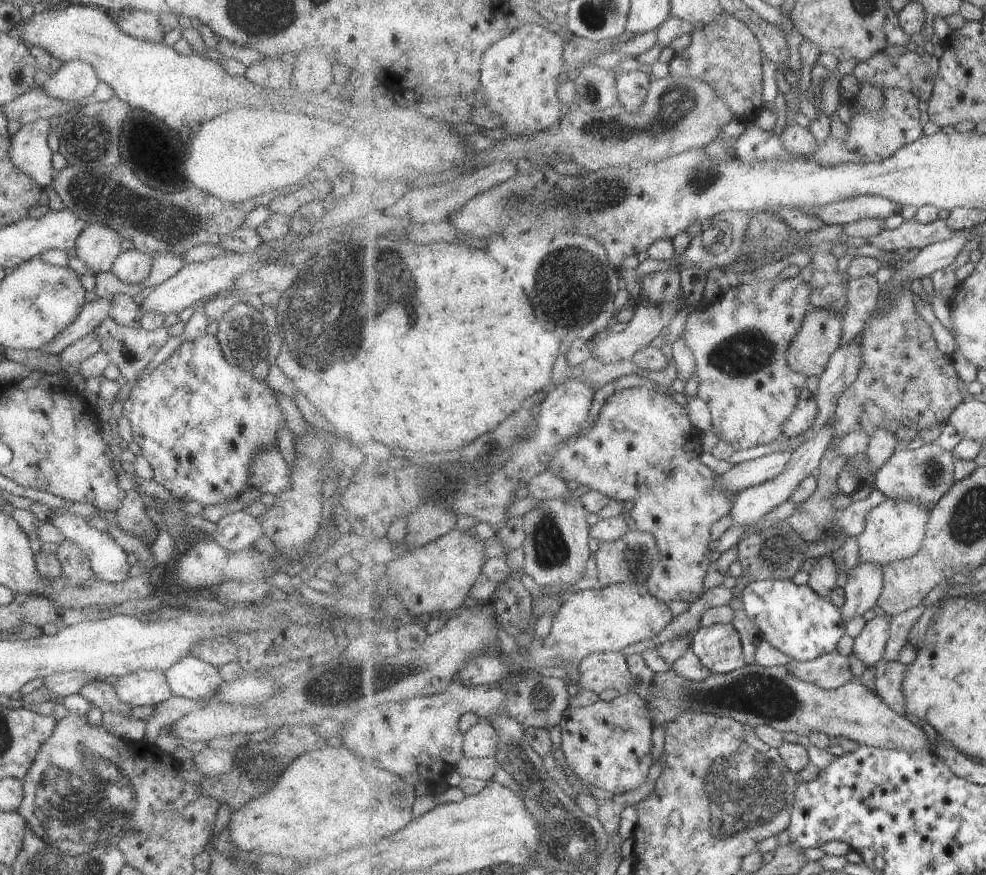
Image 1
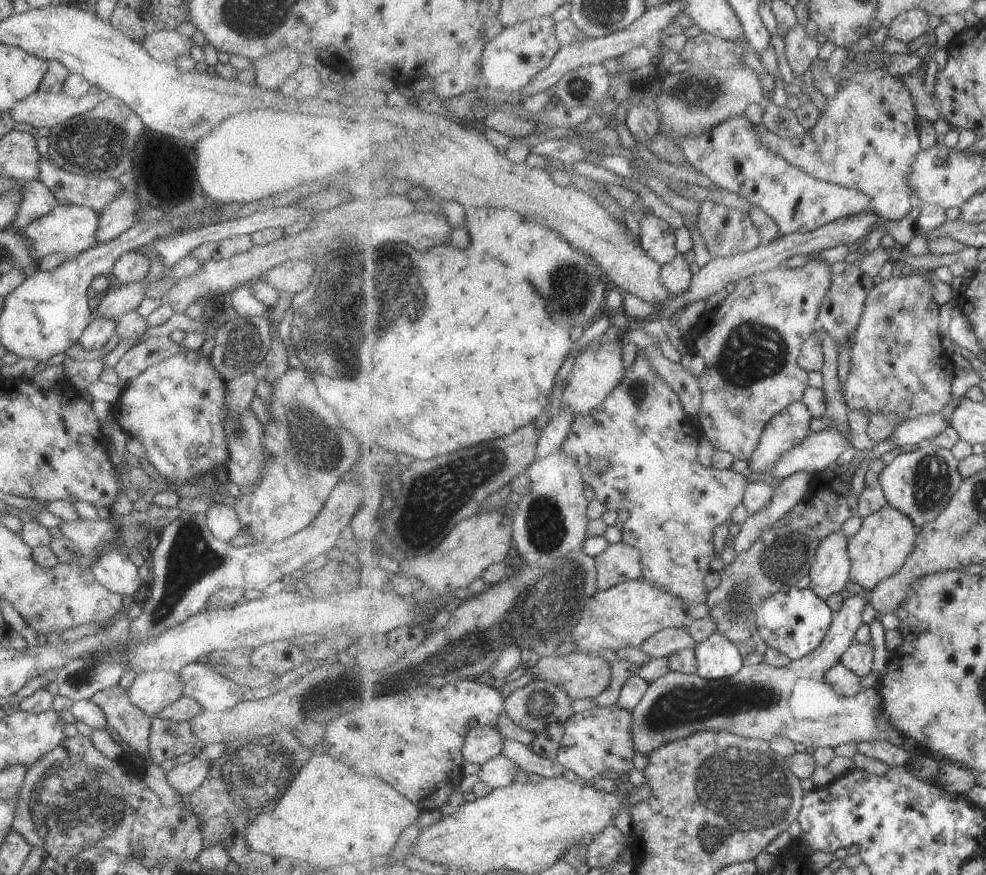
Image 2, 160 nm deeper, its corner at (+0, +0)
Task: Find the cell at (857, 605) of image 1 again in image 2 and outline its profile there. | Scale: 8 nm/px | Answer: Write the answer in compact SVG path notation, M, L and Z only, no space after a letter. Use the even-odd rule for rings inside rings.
M862 592L858 596L851 596L844 601L844 605L838 613L834 613L834 622L826 639L815 652L804 656L802 659L791 661L787 666L774 667L767 662L756 665L745 664L737 675L718 681L707 681L697 673L687 675L669 671L649 685L645 696L638 702L632 715L634 718L632 737L634 749L639 755L650 756L658 748L685 739L695 733L703 731L727 731L744 739L759 739L768 743L776 737L792 740L795 744L804 744L805 747L818 749L819 747L837 748L841 744L855 742L870 742L879 744L881 740L889 740L901 747L903 734L892 729L886 721L882 720L882 695L878 687L861 691L856 697L846 697L837 692L834 686L827 680L828 672L840 664L844 652L853 644L856 632L863 624L863 610L869 603Z

